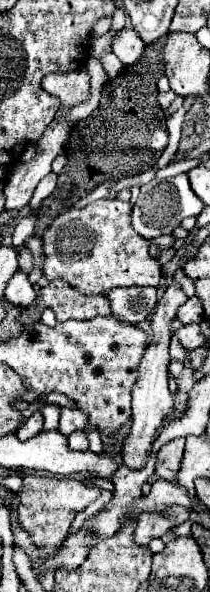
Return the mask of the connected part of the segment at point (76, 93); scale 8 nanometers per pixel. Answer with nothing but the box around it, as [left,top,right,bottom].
[43,69,89,107]

